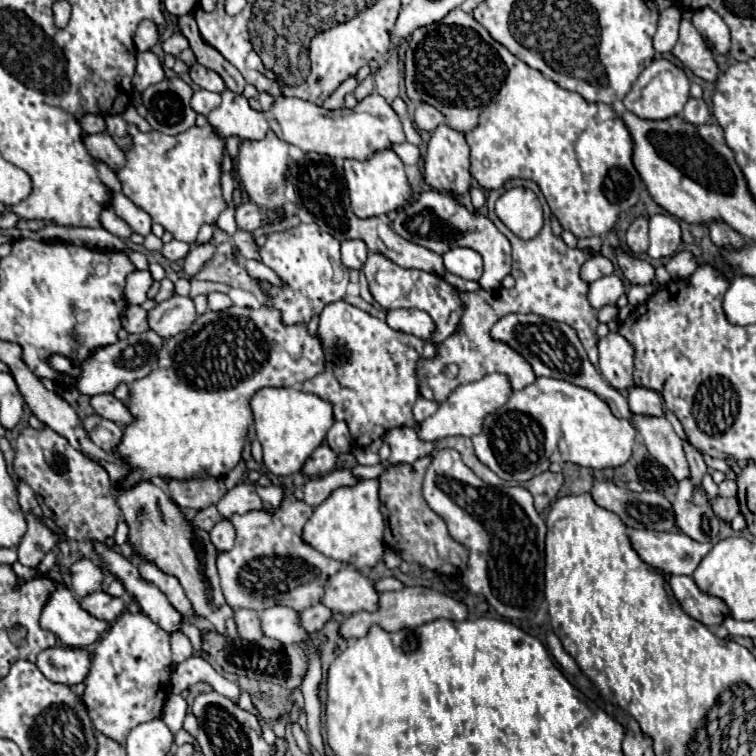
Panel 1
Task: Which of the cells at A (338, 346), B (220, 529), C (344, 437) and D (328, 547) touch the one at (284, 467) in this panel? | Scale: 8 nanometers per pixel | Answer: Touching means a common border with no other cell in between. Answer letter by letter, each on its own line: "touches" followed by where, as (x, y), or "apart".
A: touches (320, 398)
B: apart
C: touches (327, 431)
D: apart

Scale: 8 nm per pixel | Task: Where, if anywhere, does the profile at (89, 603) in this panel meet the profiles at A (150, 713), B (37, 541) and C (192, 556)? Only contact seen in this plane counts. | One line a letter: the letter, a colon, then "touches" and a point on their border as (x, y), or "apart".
A: touches (117, 617)
B: apart
C: apart

